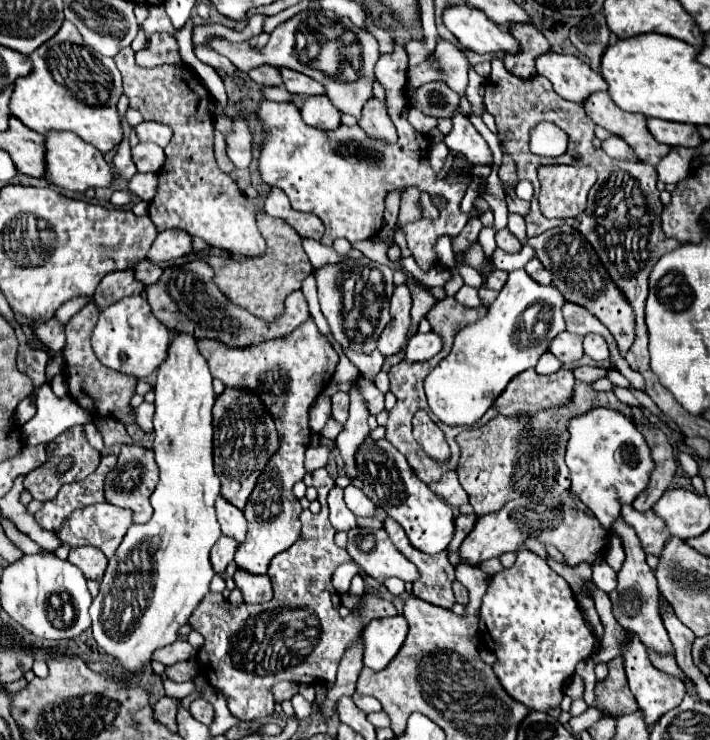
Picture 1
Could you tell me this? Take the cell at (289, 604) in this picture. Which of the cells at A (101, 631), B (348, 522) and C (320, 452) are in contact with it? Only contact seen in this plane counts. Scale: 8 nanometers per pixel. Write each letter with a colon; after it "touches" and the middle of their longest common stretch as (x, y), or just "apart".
A: touches (196, 606)
B: touches (328, 510)
C: touches (315, 468)

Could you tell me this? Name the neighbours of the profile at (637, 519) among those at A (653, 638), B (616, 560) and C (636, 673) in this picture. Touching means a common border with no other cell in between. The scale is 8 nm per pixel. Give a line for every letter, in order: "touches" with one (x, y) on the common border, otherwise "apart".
A: touches (635, 533)
B: apart
C: apart

